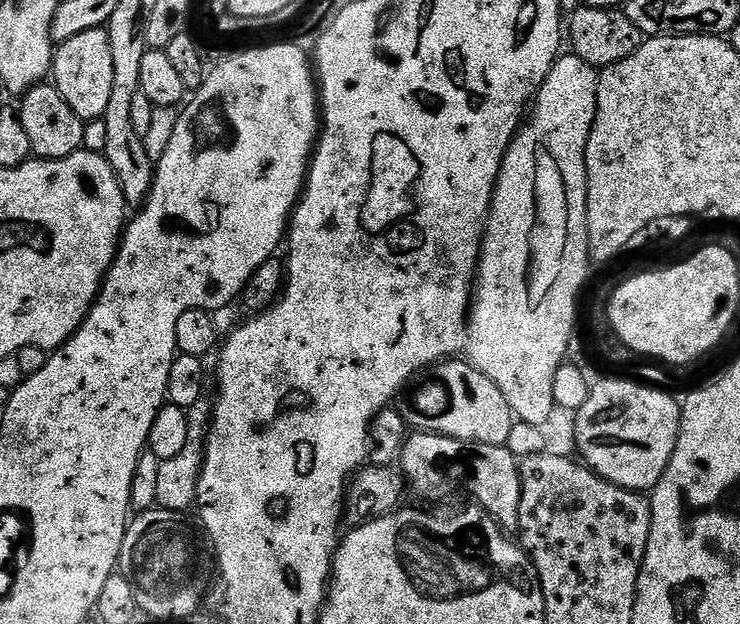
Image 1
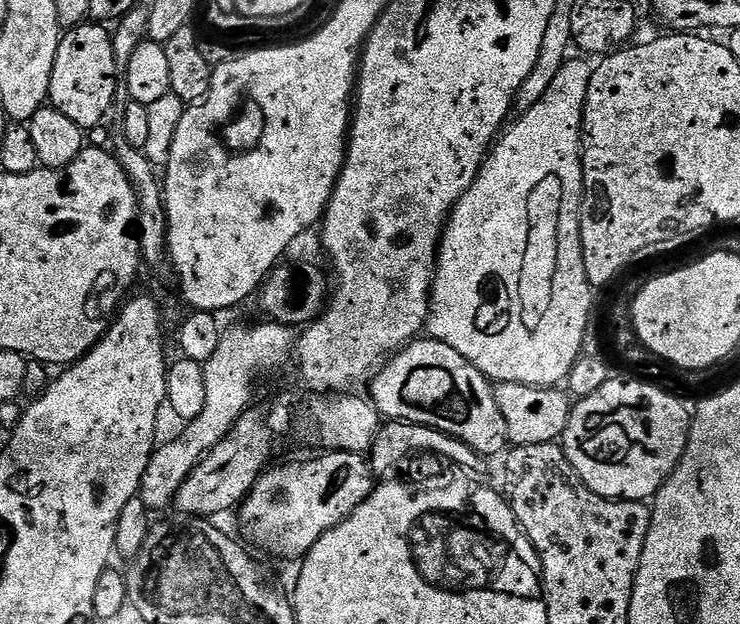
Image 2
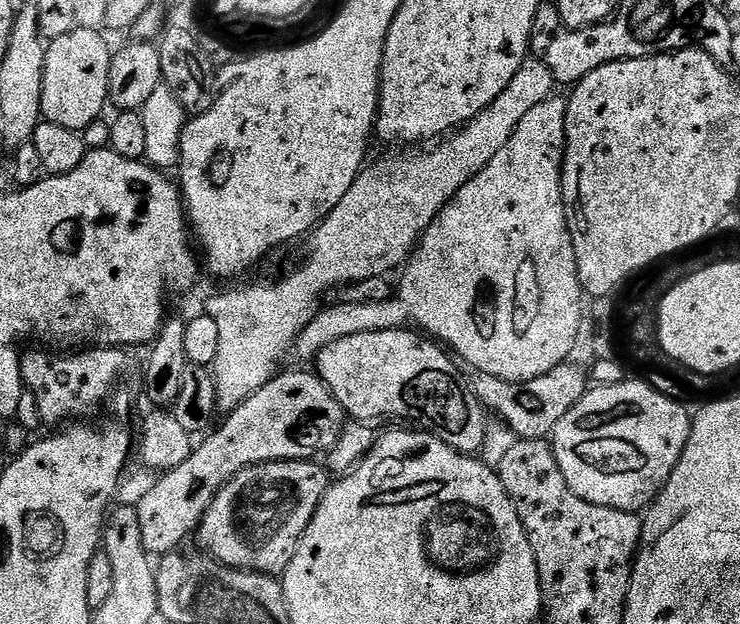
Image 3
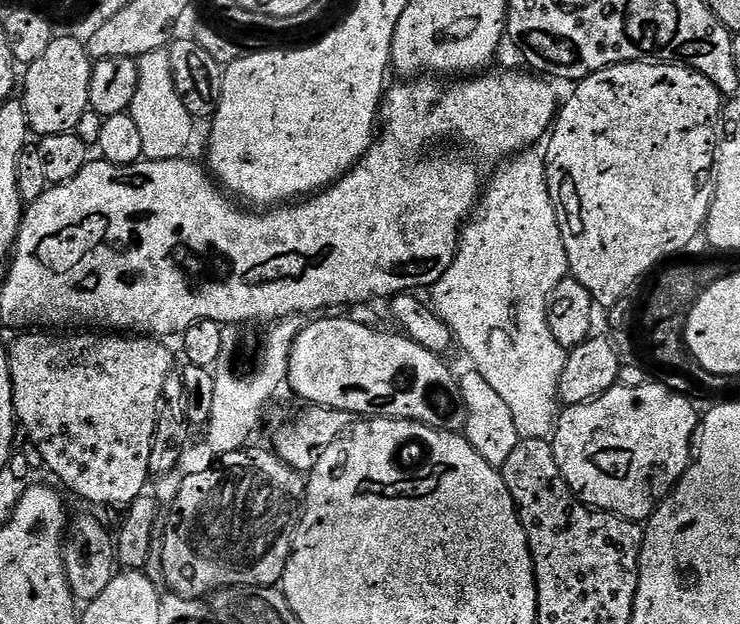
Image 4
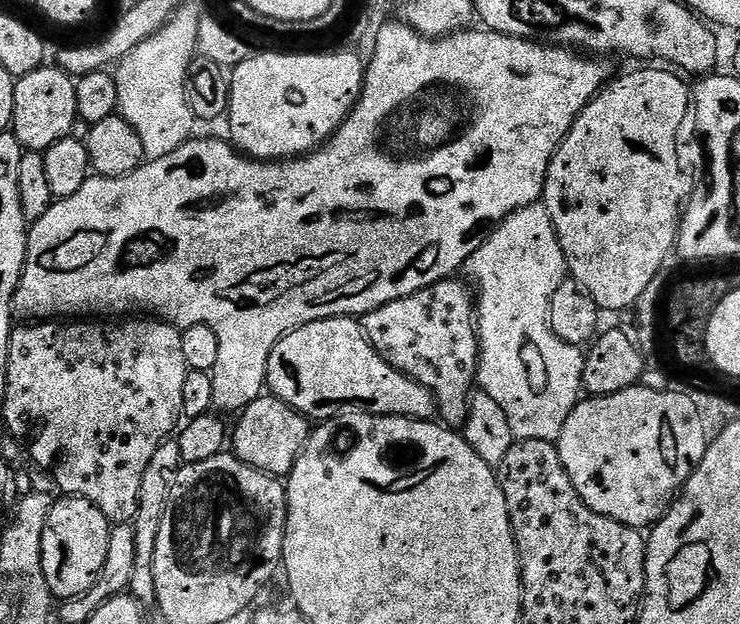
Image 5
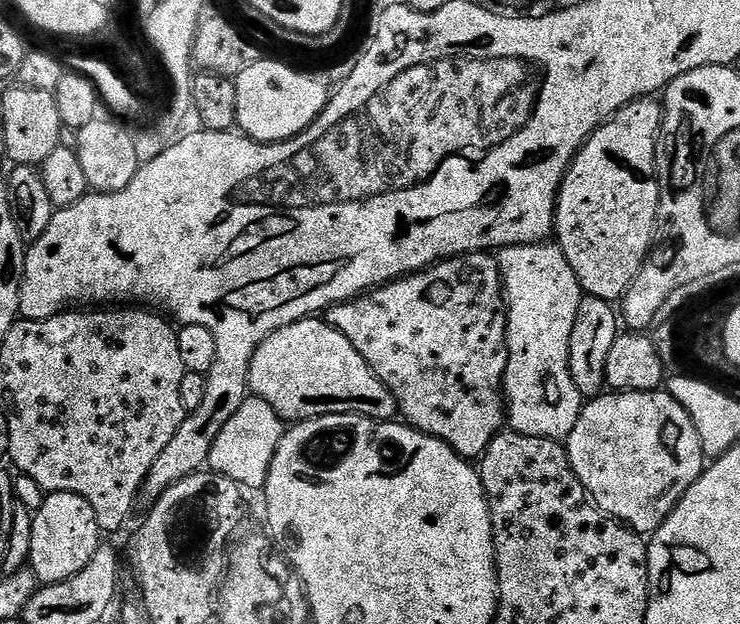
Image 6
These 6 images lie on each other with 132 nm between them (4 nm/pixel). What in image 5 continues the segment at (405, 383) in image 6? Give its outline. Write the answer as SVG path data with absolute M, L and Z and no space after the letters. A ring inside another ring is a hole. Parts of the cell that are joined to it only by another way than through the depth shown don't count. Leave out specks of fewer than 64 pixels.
M460 278L439 280L434 286L426 286L426 290L418 290L418 294L398 298L378 310L367 312L362 317L364 333L376 353L387 364L407 373L432 393L432 397L436 399L439 419L448 426L460 426L465 423L469 399L478 380L480 363L480 333L476 327L478 304L474 299L473 289L469 285L468 288Z

